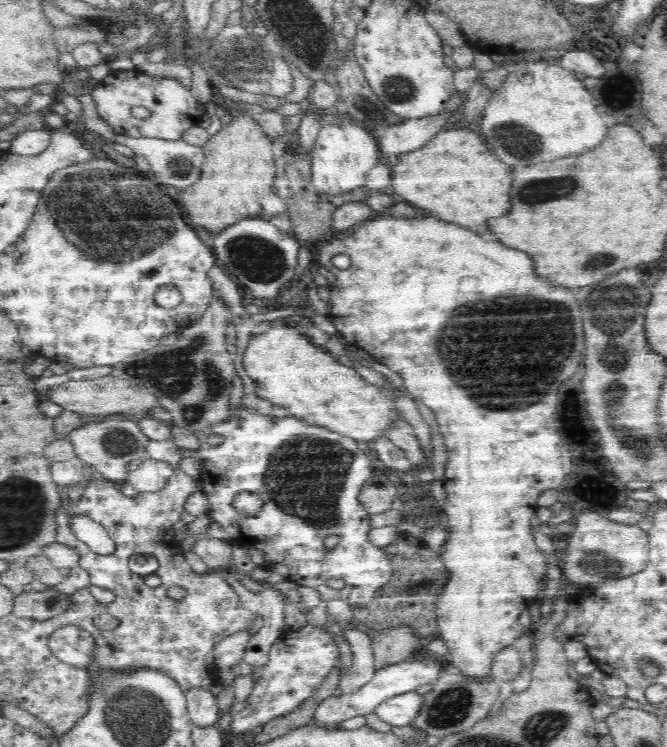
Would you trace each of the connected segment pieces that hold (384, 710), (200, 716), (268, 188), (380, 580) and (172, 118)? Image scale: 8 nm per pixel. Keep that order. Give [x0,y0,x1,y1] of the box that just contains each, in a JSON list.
[[374,692,424,727],[185,687,219,728],[179,113,276,234],[192,404,394,606],[92,70,208,140]]

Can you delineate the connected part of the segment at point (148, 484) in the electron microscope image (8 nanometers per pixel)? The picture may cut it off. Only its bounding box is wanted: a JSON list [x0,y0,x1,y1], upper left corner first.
[126,459,174,493]

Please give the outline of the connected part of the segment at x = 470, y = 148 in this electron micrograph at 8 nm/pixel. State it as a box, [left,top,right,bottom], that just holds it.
[391,120,510,232]

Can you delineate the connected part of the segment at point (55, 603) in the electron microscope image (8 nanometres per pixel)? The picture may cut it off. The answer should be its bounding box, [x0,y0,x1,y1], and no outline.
[13,589,69,621]

